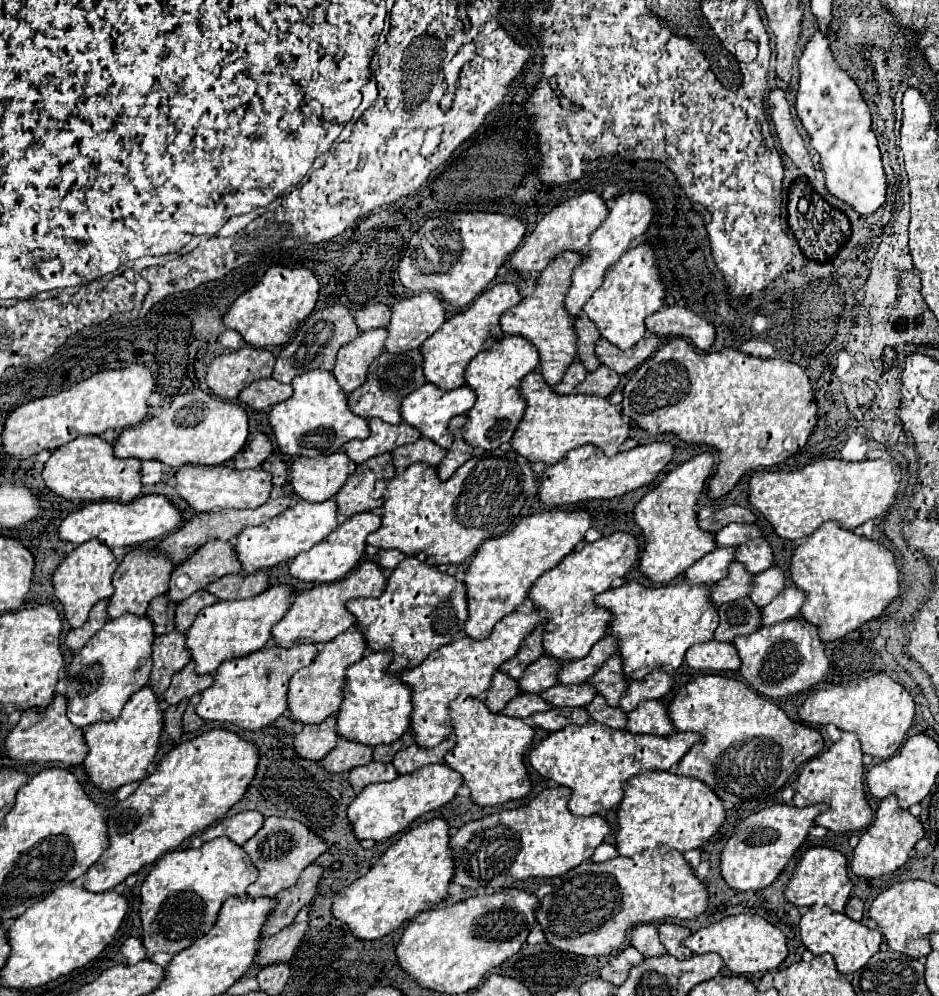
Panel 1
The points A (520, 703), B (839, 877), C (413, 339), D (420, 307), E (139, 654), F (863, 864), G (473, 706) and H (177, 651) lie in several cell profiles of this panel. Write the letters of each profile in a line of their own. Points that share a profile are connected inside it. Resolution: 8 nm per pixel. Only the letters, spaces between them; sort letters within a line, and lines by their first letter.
A
B
C D
E
F
G
H

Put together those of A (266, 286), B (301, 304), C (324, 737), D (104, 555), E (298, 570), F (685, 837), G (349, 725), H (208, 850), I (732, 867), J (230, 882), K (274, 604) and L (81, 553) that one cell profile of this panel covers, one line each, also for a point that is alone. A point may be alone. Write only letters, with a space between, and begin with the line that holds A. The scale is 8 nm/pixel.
A B
C
D L
E
F
G
H J
I
K

